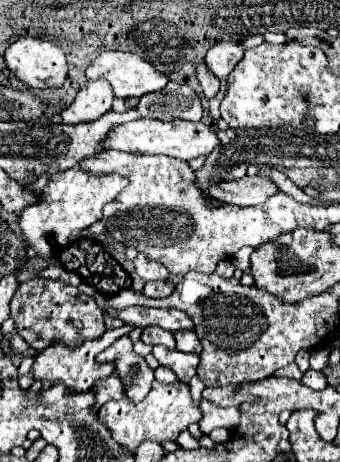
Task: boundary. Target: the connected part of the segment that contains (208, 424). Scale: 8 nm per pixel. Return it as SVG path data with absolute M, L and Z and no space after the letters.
M206 399L200 403L200 411L202 411L202 419L198 425L202 433L210 433L216 427L224 427L224 429L236 427L240 419L238 407L218 407Z

